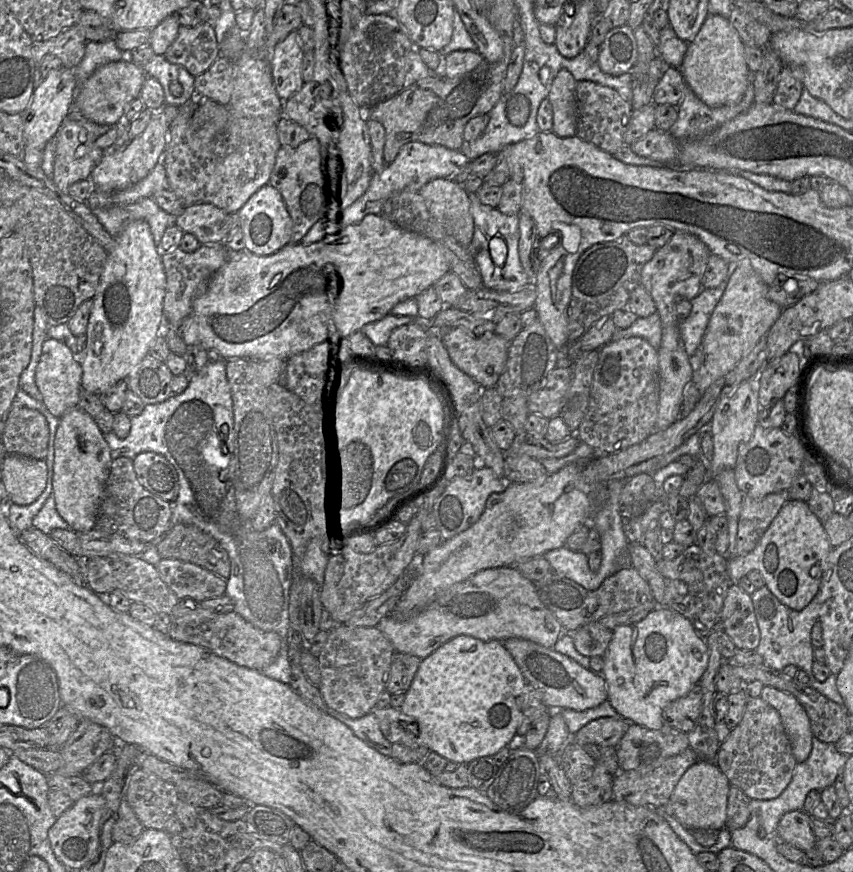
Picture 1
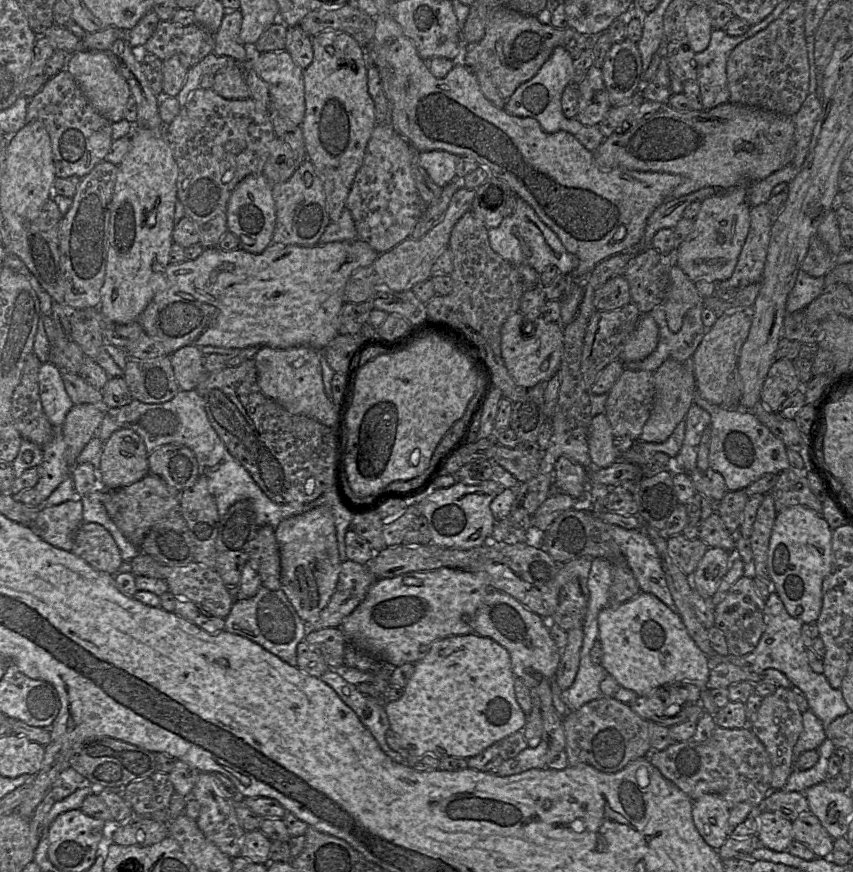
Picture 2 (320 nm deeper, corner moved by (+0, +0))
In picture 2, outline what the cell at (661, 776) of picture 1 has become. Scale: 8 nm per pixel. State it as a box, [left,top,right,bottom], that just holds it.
[646,726,772,806]

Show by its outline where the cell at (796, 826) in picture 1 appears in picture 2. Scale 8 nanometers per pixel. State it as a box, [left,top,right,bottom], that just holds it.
[757,811,792,852]

